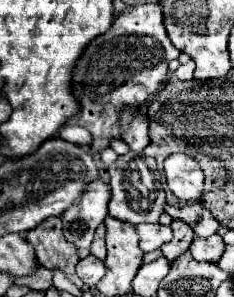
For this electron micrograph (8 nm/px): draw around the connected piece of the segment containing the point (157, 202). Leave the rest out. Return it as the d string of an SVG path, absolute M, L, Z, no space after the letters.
M127 152L119 156L109 168L109 178L111 178L111 202L109 202L109 216L115 216L117 220L125 220L131 224L141 224L141 222L157 222L159 216L163 214L165 206L165 192L161 186L161 172L157 170L157 162L153 158L147 158L143 154Z

